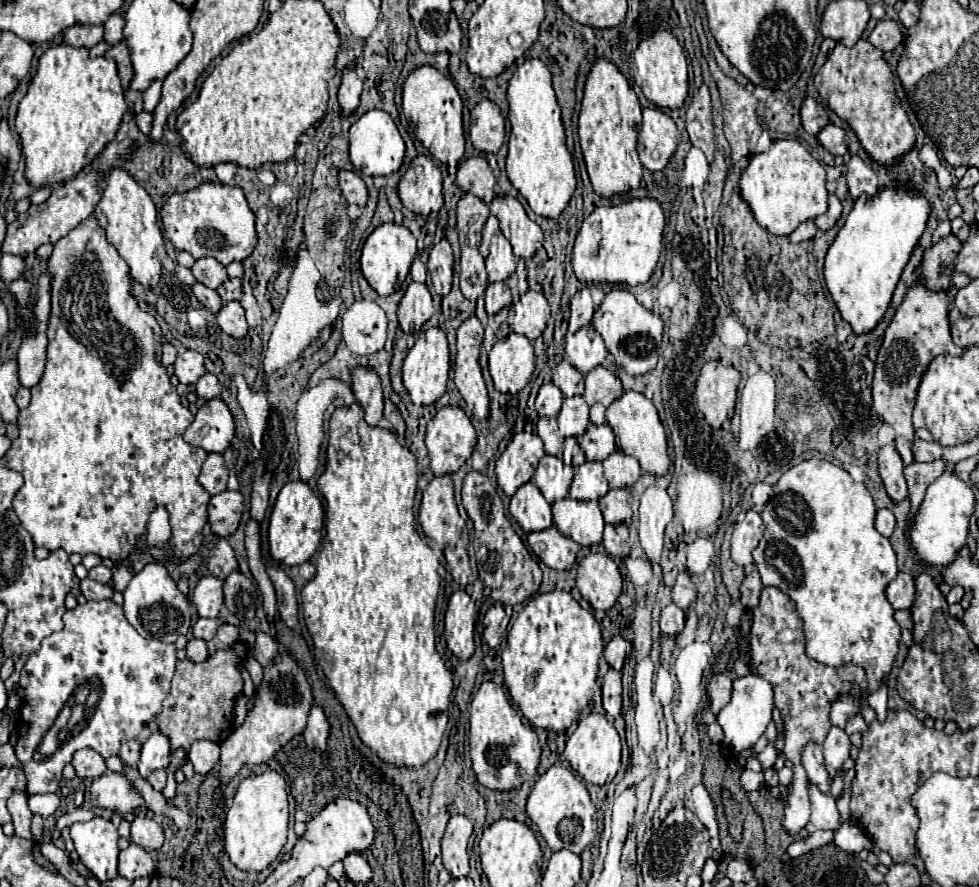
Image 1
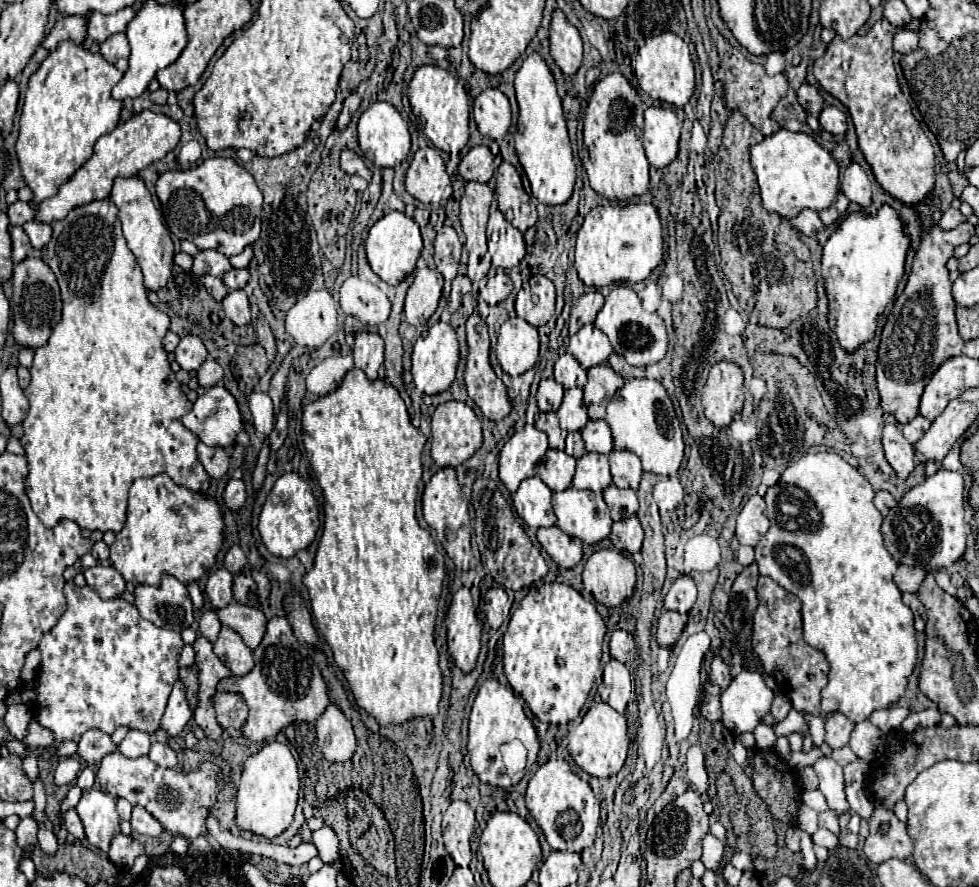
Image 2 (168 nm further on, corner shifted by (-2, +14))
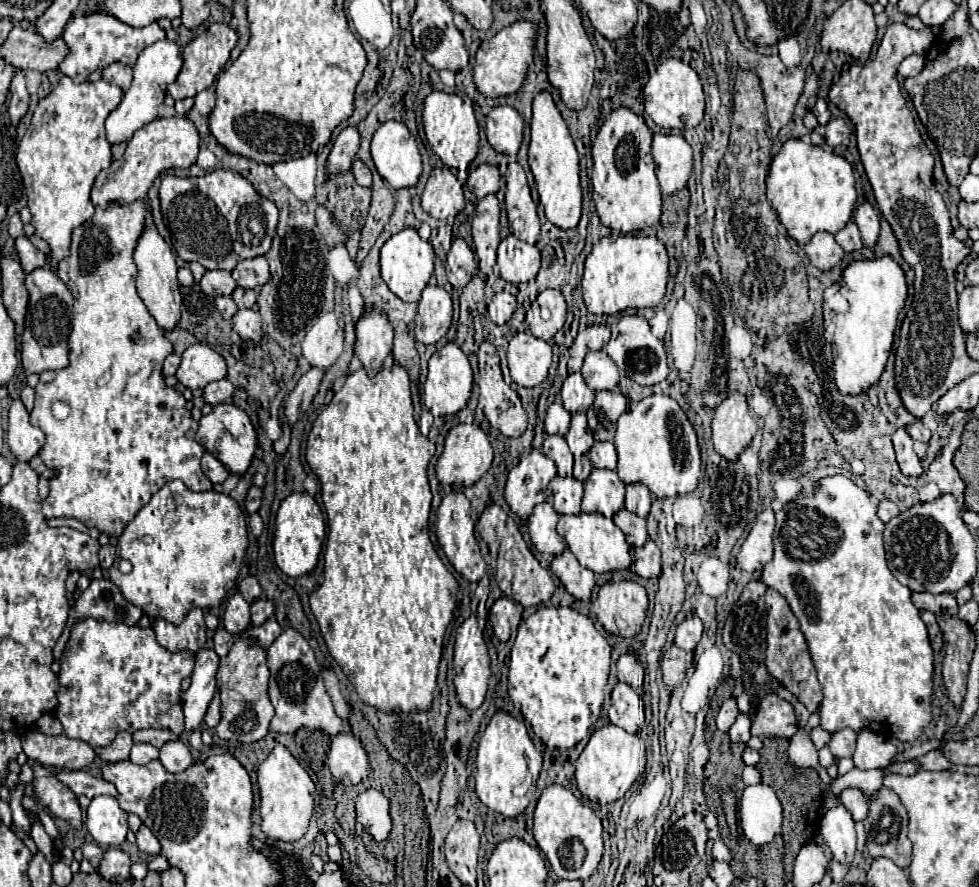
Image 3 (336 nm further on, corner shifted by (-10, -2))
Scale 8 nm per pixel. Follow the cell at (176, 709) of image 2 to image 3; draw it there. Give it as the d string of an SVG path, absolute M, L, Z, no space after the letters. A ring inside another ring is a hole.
M202 648L196 652L196 664L192 672L192 684L182 694L182 710L186 716L186 730L198 728L204 720L206 708L216 694L216 670L220 658L212 648Z

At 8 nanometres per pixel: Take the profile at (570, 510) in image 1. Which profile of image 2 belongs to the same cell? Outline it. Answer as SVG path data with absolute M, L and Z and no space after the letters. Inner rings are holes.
M570 486L564 492L552 494L552 508L558 518L556 524L584 544L596 544L610 534L612 518L600 494Z

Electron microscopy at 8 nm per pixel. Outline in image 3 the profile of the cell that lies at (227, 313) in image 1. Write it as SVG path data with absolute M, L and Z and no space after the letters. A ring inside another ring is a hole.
M246 308L246 310L238 310L236 316L232 318L234 330L240 334L242 340L252 340L252 342L260 342L262 338L262 328L260 328L260 314L254 308Z

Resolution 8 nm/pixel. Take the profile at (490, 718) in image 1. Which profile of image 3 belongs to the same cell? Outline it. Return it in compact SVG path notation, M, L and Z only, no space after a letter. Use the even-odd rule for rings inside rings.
M498 712L492 716L484 736L478 744L478 758L476 758L476 794L480 802L506 818L516 818L522 814L528 806L528 796L516 796L512 790L514 786L522 784L526 778L526 772L532 772L532 778L538 778L538 772L542 768L542 754L534 748L530 734L522 720L512 718L506 712Z

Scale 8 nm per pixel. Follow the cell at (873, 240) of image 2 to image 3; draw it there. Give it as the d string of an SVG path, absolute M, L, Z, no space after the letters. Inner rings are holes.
M890 258L856 260L846 270L840 282L824 292L824 338L832 346L834 382L842 394L862 394L876 386L894 342L898 314L906 302L906 280L902 268Z

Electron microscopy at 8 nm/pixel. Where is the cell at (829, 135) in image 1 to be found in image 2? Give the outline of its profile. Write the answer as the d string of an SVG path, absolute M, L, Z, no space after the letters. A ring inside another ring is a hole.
M824 106L820 114L820 126L830 134L844 134L846 132L846 114L836 106Z

